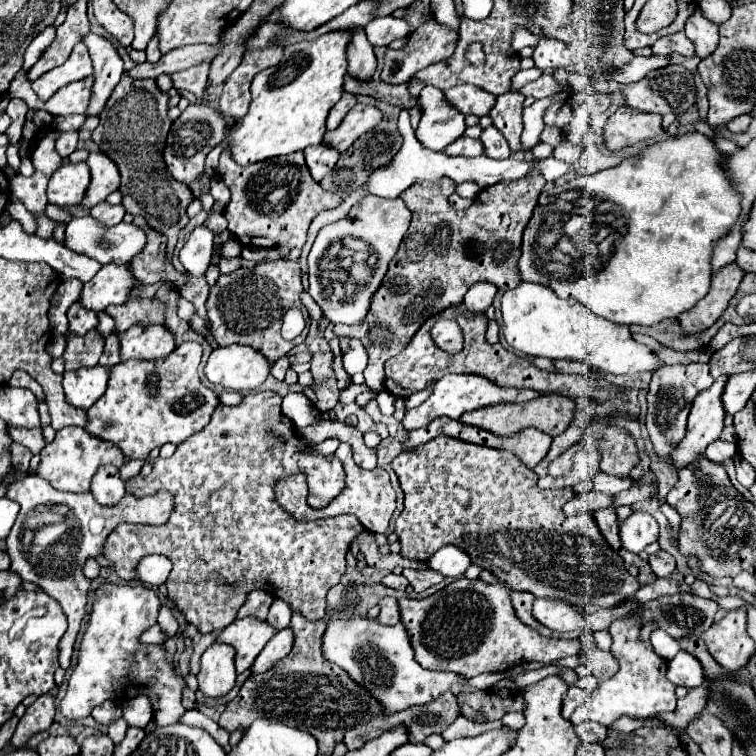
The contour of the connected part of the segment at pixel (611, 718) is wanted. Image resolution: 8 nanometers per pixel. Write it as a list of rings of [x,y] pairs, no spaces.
[[[656,579],[652,585],[644,585],[638,589],[638,593],[632,597],[632,601],[638,605],[638,609],[634,613],[630,613],[630,617],[620,617],[618,621],[614,621],[608,629],[608,633],[612,635],[612,647],[610,653],[614,655],[616,663],[618,663],[618,671],[614,677],[606,679],[606,681],[598,681],[598,687],[588,695],[588,699],[572,713],[570,721],[576,723],[584,723],[584,721],[596,721],[602,723],[606,727],[610,727],[618,717],[654,717],[658,713],[664,711],[674,711],[676,705],[676,695],[674,695],[674,685],[670,685],[670,681],[666,679],[666,667],[668,663],[654,653],[652,645],[648,639],[642,639],[640,635],[640,621],[642,621],[642,607],[658,597],[664,595],[674,595],[680,593],[680,585],[674,579]]]

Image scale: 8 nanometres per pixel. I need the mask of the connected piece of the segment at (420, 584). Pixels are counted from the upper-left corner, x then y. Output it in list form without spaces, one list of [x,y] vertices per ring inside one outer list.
[[[404,569],[402,575],[408,579],[408,583],[410,583],[410,587],[414,591],[424,591],[424,589],[428,589],[428,587],[432,587],[432,585],[436,585],[436,583],[440,583],[444,579],[442,575],[438,575],[432,569],[422,569],[422,571]]]

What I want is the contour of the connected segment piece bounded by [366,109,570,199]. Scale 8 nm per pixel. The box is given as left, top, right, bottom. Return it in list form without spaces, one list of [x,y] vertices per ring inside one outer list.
[[[402,109],[402,111],[400,111],[398,129],[400,129],[400,133],[402,133],[402,137],[404,137],[404,145],[402,145],[402,149],[394,155],[394,159],[392,159],[388,165],[376,169],[376,171],[370,175],[370,179],[366,181],[366,191],[368,191],[370,195],[378,195],[378,197],[384,197],[384,199],[396,199],[396,197],[400,197],[400,193],[402,193],[404,189],[408,189],[410,185],[414,185],[414,183],[418,183],[418,181],[436,181],[436,179],[442,179],[442,177],[448,177],[448,179],[452,179],[454,183],[472,181],[472,183],[478,183],[480,187],[490,187],[490,185],[500,183],[500,181],[522,179],[522,177],[526,177],[532,169],[538,169],[540,175],[542,175],[542,169],[544,169],[544,175],[542,175],[542,177],[544,177],[546,181],[554,183],[558,177],[562,177],[562,175],[566,175],[566,173],[570,171],[570,165],[568,165],[568,163],[558,161],[558,159],[554,159],[554,157],[542,159],[542,161],[534,161],[534,159],[532,159],[532,161],[518,161],[518,159],[508,157],[508,159],[498,161],[498,159],[490,159],[490,157],[486,157],[486,155],[478,155],[478,157],[450,157],[450,155],[446,155],[446,153],[442,153],[442,151],[438,151],[438,153],[436,153],[436,151],[430,151],[430,149],[426,149],[424,145],[420,145],[420,141],[416,139],[414,129],[412,129],[412,125],[410,125],[408,109]]]

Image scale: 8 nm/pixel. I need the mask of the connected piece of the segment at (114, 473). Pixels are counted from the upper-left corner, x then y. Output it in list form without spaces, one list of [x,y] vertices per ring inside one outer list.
[[[102,465],[92,477],[92,495],[100,505],[114,505],[126,493],[124,479],[120,479],[120,469],[114,465]]]

